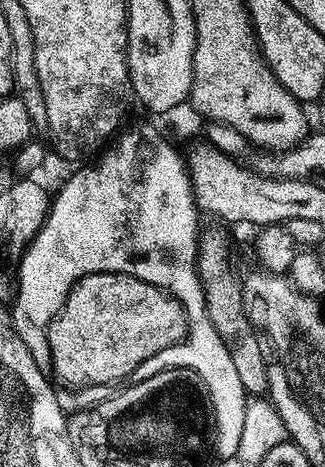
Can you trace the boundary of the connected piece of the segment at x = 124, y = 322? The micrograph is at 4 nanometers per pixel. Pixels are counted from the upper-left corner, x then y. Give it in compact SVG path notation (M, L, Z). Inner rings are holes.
M100 271L99 273L95 273L94 275L88 275L87 277L83 277L78 283L75 284L75 286L71 289L71 293L67 297L67 301L64 303L63 306L61 306L61 311L58 313L57 316L53 318L51 321L51 325L49 326L49 363L51 364L51 368L53 367L52 374L55 376L57 374L56 382L58 384L66 383L69 387L105 387L108 385L108 383L117 383L120 381L120 379L128 380L130 377L128 375L133 375L136 373L137 370L140 369L141 366L144 365L144 363L148 364L151 360L155 358L157 355L161 355L163 353L163 349L171 349L172 347L176 347L178 343L182 342L184 340L185 336L189 333L189 322L187 321L187 317L185 316L185 310L183 309L183 305L180 301L177 300L177 298L174 297L174 295L170 295L164 291L161 290L161 288L156 287L155 285L151 285L147 281L143 281L139 277L135 277L134 275L126 275L124 271Z

